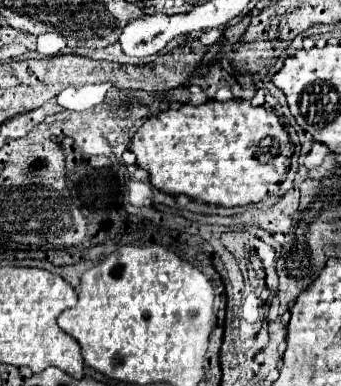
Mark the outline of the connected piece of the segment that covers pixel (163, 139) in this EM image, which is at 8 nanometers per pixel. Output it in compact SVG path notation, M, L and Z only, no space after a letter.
M230 99L226 103L220 103L220 101L206 101L202 105L182 105L180 109L168 109L168 111L162 111L162 113L156 113L152 117L148 117L140 129L136 131L136 135L132 137L132 145L130 145L130 151L136 155L136 165L146 169L148 175L150 175L150 183L164 191L164 193L170 193L170 195L186 195L190 199L200 199L204 203L216 203L216 205L222 205L222 207L238 207L238 205L248 205L248 203L258 203L266 193L268 193L268 187L272 183L280 183L282 177L286 175L288 167L290 167L290 157L292 157L292 145L290 145L290 137L288 133L284 131L282 123L278 121L276 113L270 111L270 109L264 109L264 107L254 107L250 105L250 101L240 101L240 99Z

